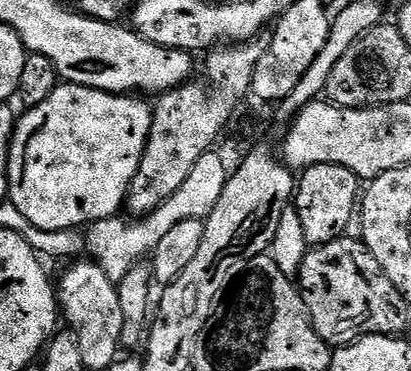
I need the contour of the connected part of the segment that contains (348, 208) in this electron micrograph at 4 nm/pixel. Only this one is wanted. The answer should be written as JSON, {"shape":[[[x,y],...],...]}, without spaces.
{"shape":[[[312,165],[301,172],[296,183],[296,194],[292,200],[292,205],[300,213],[300,225],[304,225],[304,237],[307,244],[321,245],[331,243],[334,239],[343,238],[350,227],[350,222],[355,222],[356,208],[360,203],[360,180],[357,175],[353,175],[344,165]]]}

